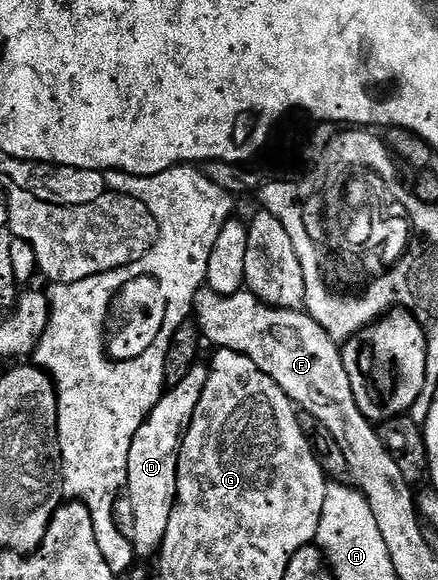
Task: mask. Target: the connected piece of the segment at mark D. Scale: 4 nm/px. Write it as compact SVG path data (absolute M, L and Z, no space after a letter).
M195 365L188 369L184 381L173 384L163 393L150 416L143 421L140 429L136 429L136 437L132 437L124 495L130 498L130 515L134 518L134 528L129 528L128 536L139 560L153 560L162 547L164 532L168 529L168 517L172 517L178 492L176 477L182 439L196 413L196 405L200 405L200 393L204 393L209 376L209 366Z

